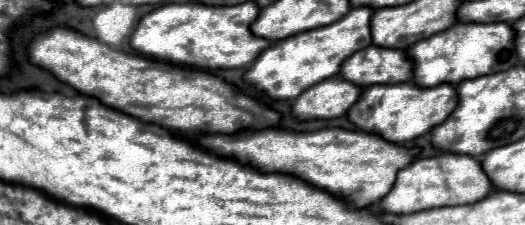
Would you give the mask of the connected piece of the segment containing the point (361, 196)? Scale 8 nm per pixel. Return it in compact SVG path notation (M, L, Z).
M262 129L262 131L240 131L236 135L200 135L196 139L198 145L204 145L204 149L212 149L212 153L220 157L236 157L236 161L250 163L252 167L260 171L280 171L290 173L294 177L304 179L306 183L326 189L328 193L346 199L352 207L366 207L372 203L380 203L390 189L396 183L396 175L400 169L404 169L416 155L422 151L420 147L408 147L390 143L378 133L366 133L366 131L346 131L346 129L320 129L312 133L294 133L286 129Z

